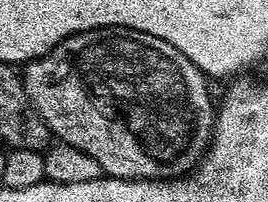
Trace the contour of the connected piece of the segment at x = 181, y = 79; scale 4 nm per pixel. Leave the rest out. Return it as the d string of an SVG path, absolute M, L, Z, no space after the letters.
M90 29L73 33L36 61L22 66L25 95L62 144L85 151L109 177L134 181L161 181L181 177L199 164L215 130L217 105L207 90L208 78L173 43L145 31Z

